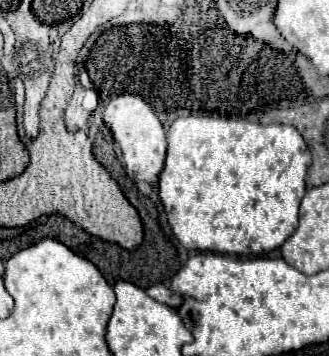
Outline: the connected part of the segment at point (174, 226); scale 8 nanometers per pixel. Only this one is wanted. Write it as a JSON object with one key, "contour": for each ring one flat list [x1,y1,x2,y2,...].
{"contour":[[189,94,187,104,183,108,177,108,176,120,174,120,167,130,167,151,165,166,159,174,159,198,165,206,169,226,177,240,187,248,187,250,199,250,199,252,217,252,217,254,229,254,229,256,259,256,263,252,271,252,279,248,297,228,297,214,299,214,299,202,305,194,305,172,311,164,311,152,307,144,303,142,301,134,293,126,283,126,283,124,269,124,261,126,260,123,251,122,246,116,225,116,219,112,205,110,201,100,193,94]]}

